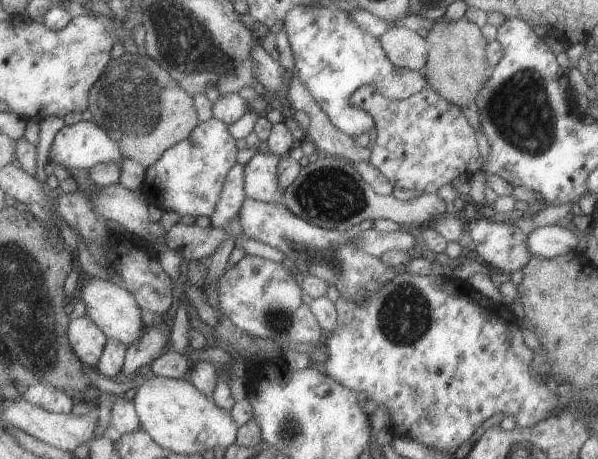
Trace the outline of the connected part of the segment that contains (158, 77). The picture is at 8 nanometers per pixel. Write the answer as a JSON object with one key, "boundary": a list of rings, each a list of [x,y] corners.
{"boundary":[[[125,53],[123,57],[112,60],[112,62],[105,68],[103,75],[97,80],[97,83],[95,83],[95,85],[93,85],[93,87],[90,89],[88,100],[89,107],[91,107],[89,111],[90,113],[93,113],[91,120],[99,125],[99,127],[102,127],[108,131],[110,136],[114,138],[114,140],[120,145],[125,158],[136,159],[146,168],[149,166],[154,166],[170,147],[173,147],[180,141],[187,139],[200,124],[198,109],[196,108],[194,97],[190,93],[187,93],[187,90],[183,89],[179,83],[172,78],[172,75],[158,61],[155,61],[155,58],[152,58],[151,56],[141,57],[141,55],[127,55],[127,53]]]}

